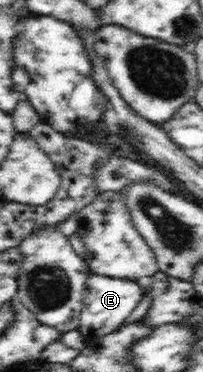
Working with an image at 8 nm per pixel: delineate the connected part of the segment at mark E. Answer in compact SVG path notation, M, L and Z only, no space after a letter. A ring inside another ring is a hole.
M90 274L84 291L82 314L78 331L86 339L104 337L118 330L123 322L131 316L144 296L145 291L137 281L129 281L119 278L105 278L104 275Z

